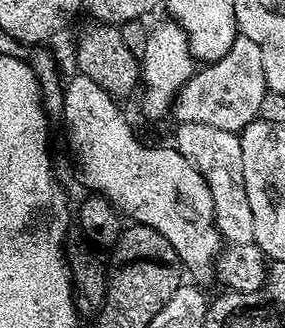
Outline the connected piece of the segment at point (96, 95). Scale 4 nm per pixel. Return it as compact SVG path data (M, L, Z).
M78 73L73 77L64 86L61 119L62 122L65 121L67 139L75 159L75 169L80 183L87 187L86 190L110 200L116 210L130 222L157 229L157 233L161 233L173 245L174 251L178 253L180 264L189 275L192 274L197 279L196 282L211 281L214 276L215 258L223 248L223 238L215 225L212 194L209 193L204 178L174 146L145 145L116 104L118 103L116 98L97 85L92 78Z

